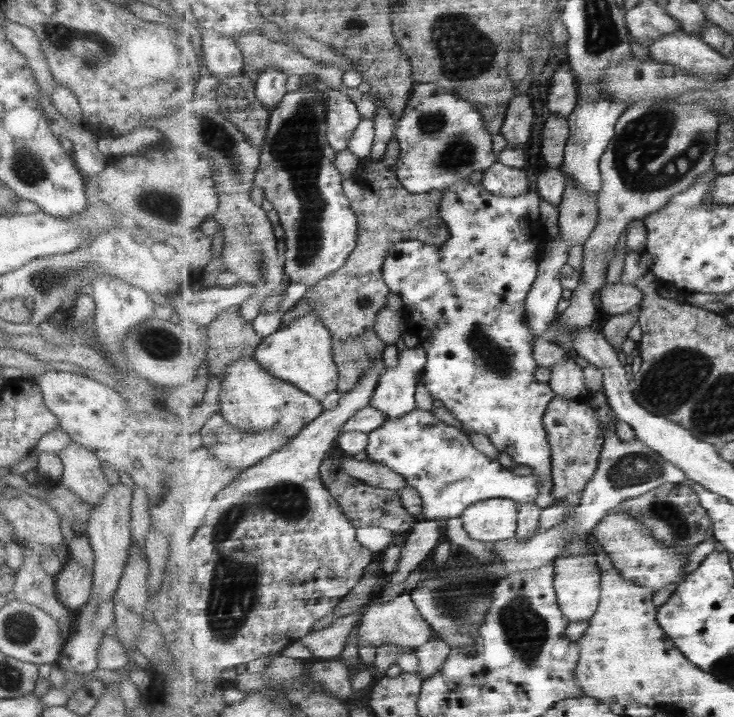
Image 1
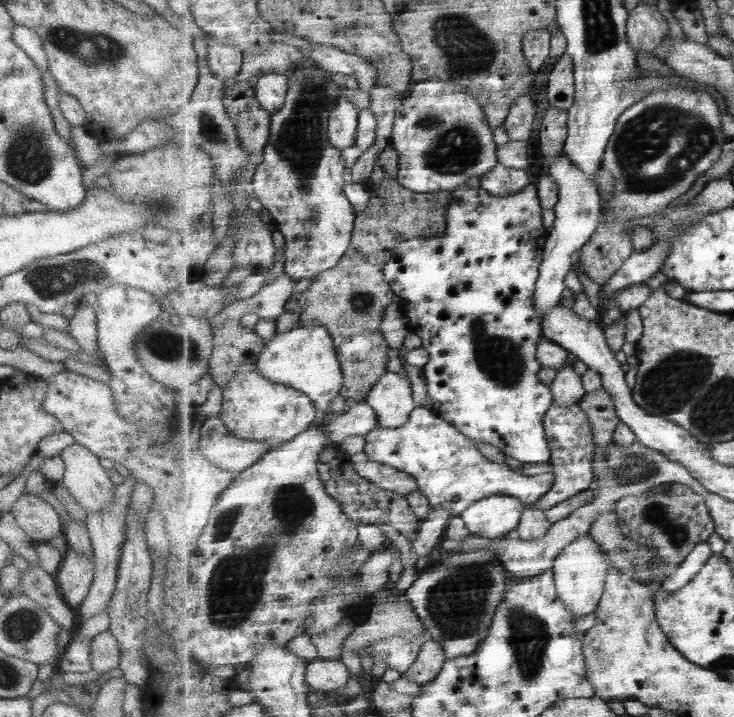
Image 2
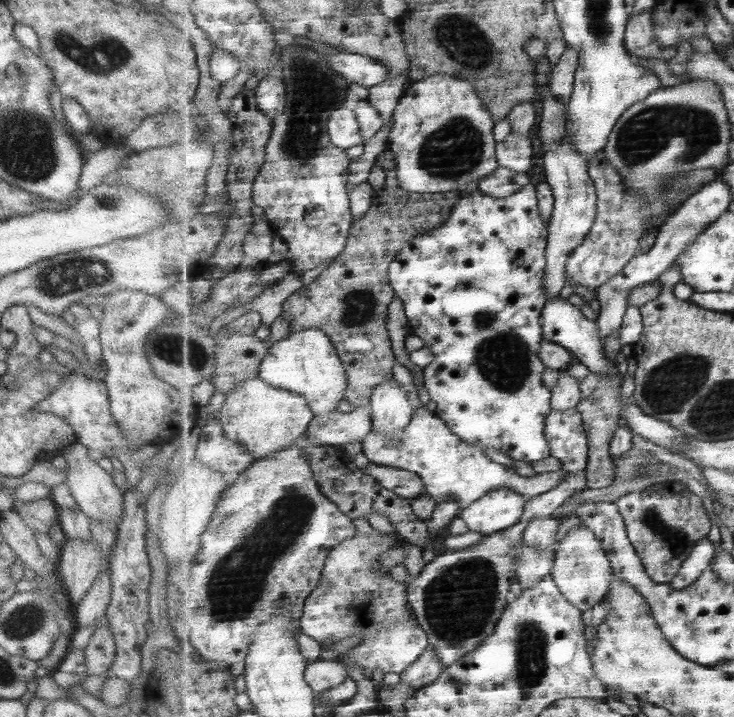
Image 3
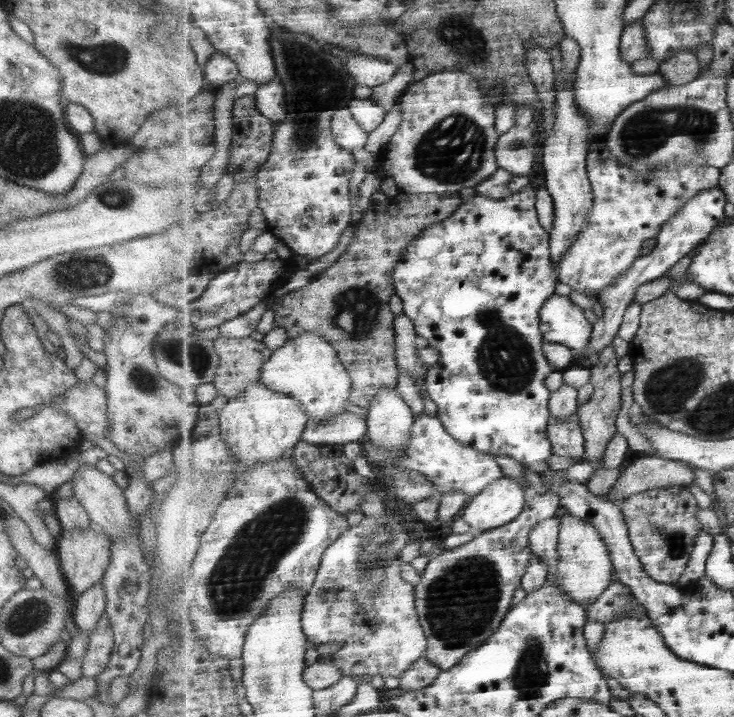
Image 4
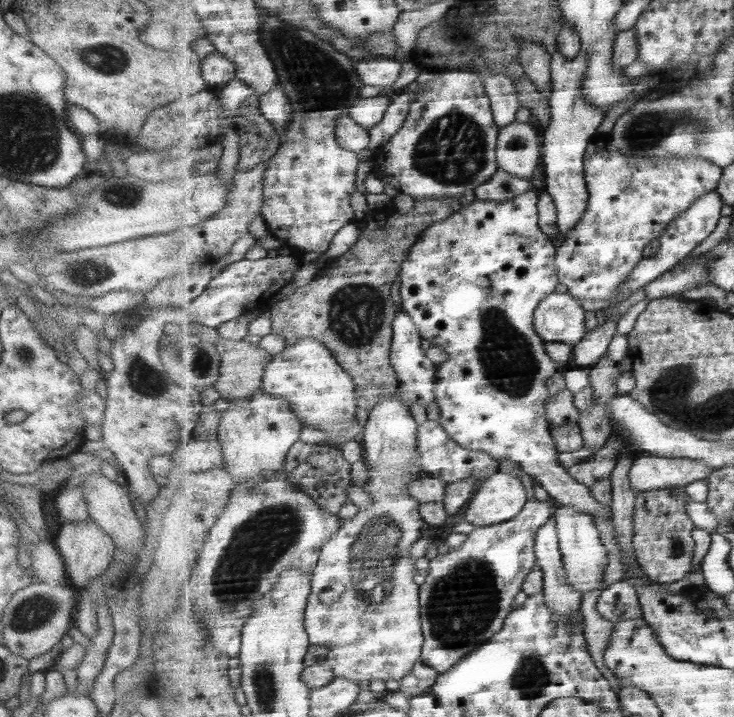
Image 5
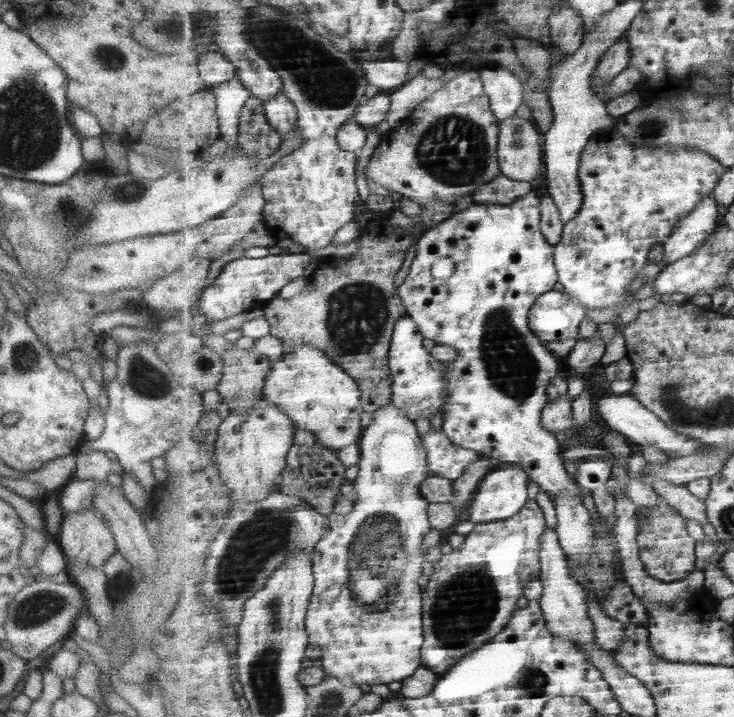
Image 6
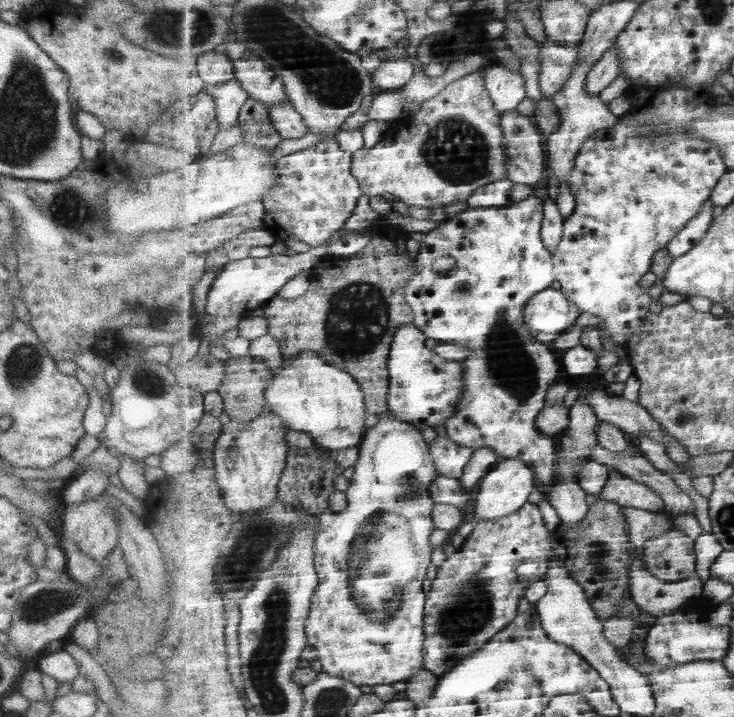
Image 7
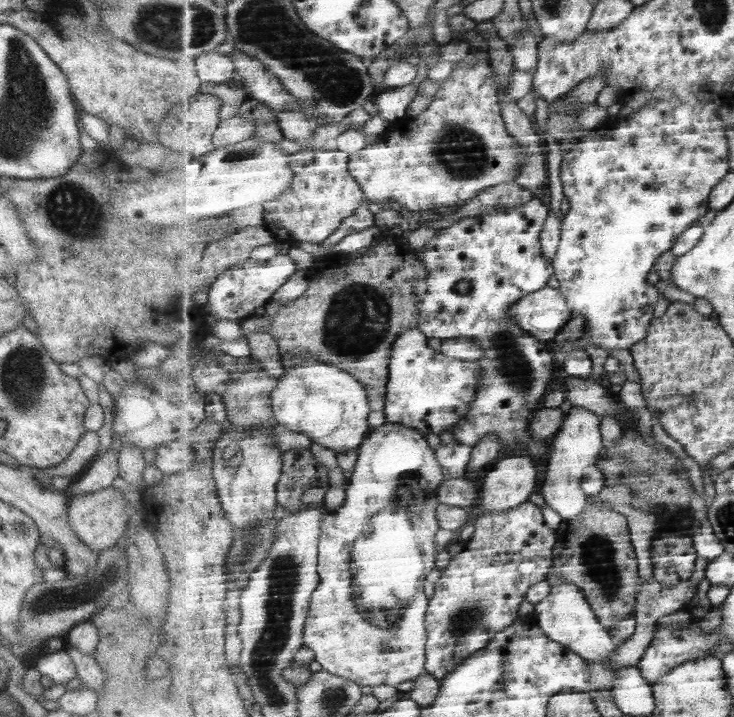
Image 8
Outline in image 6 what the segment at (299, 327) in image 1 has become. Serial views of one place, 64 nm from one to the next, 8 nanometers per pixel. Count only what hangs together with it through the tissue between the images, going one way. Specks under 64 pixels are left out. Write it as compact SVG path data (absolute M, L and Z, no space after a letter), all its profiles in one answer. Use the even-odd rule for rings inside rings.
M311 345L284 353L284 357L272 365L272 373L264 388L267 401L277 405L297 429L310 430L321 445L335 451L359 443L362 438L365 428L361 424L364 412L361 395L356 379L327 358L325 351Z

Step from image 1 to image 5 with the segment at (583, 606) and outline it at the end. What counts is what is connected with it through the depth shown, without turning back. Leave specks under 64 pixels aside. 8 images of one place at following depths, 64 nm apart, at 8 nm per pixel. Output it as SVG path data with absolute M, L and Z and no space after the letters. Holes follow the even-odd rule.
M567 505L556 506L556 525L560 538L561 554L563 554L565 570L572 587L582 592L582 595L599 588L603 582L603 570L609 564L607 548L601 542L601 534L595 526L595 520L590 514Z

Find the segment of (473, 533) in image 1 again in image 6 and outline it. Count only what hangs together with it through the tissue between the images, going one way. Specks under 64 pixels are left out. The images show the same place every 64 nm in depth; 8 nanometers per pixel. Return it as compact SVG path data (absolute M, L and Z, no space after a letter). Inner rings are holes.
M506 463L494 468L484 478L471 500L469 520L476 526L486 522L507 520L515 516L529 502L529 480L532 478L521 463Z

